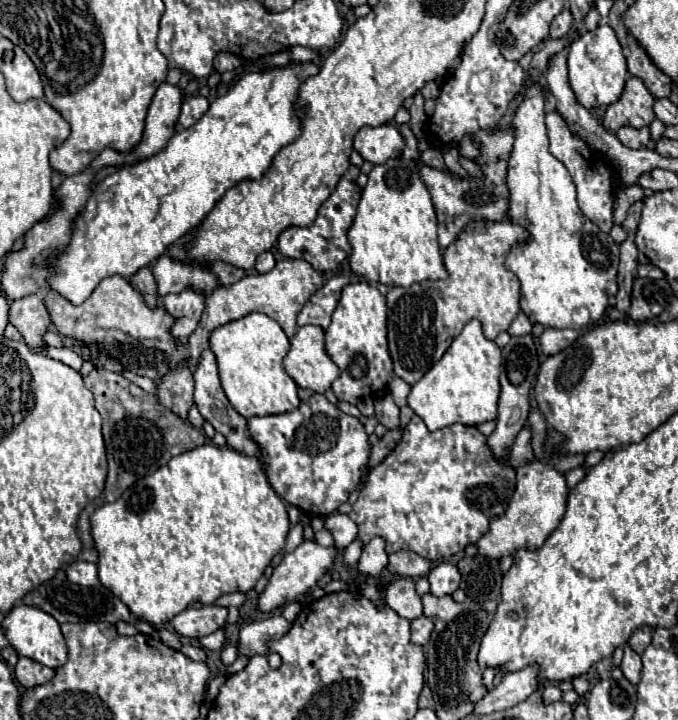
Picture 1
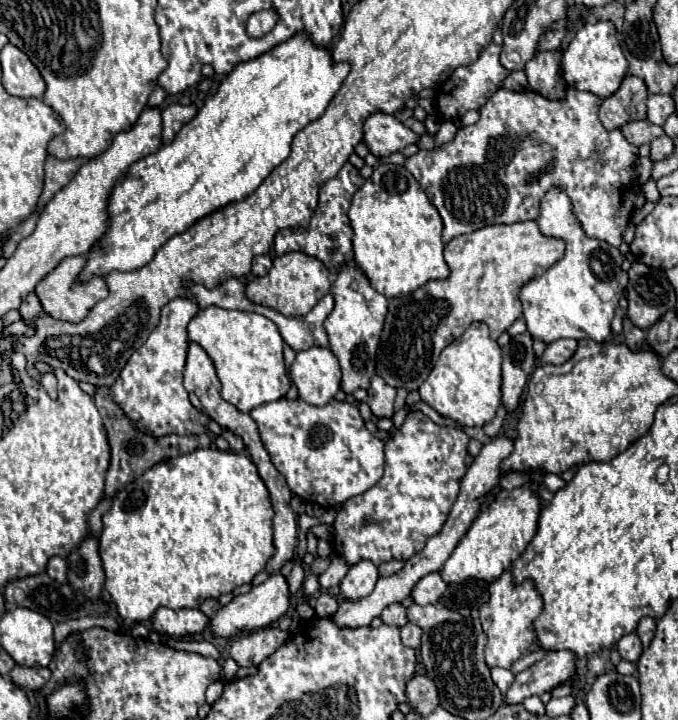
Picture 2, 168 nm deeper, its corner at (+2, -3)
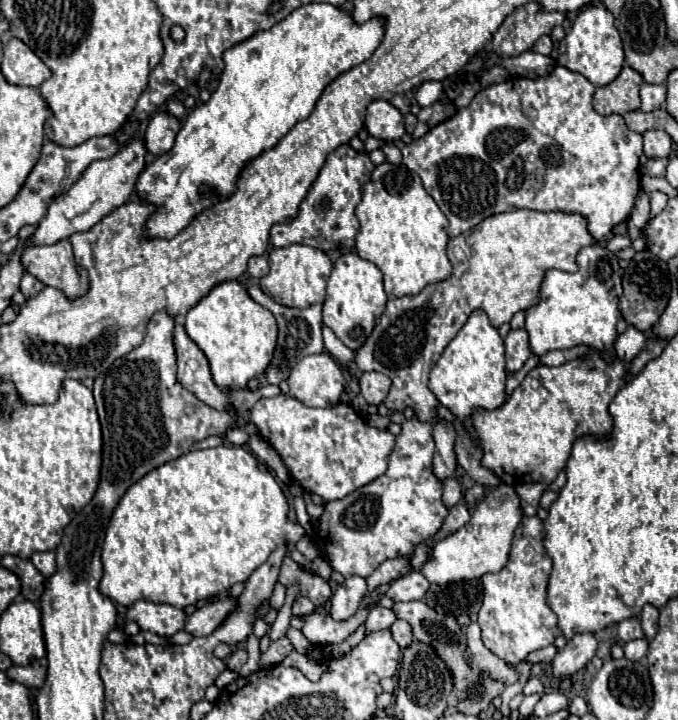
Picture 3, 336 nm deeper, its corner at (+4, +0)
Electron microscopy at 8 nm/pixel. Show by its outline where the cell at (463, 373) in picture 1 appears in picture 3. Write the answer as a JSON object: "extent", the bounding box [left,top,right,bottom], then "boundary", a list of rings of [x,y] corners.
{"extent":[428,310,506,420],"boundary":[[[476,310],[470,314],[468,322],[444,348],[442,356],[430,370],[428,388],[442,406],[446,406],[456,418],[464,420],[474,410],[494,410],[502,406],[504,384],[506,384],[504,342],[498,330],[490,326],[488,316],[482,310]]]}

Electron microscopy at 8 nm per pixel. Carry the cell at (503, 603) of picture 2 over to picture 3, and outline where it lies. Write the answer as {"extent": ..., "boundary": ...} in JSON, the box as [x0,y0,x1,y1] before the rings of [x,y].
{"extent":[478,516,560,666],"boundary":[[[538,516],[524,518],[522,524],[516,528],[508,564],[496,574],[482,576],[484,598],[478,612],[482,642],[490,652],[512,666],[524,662],[530,652],[550,646],[554,638],[560,636],[556,628],[556,614],[546,604],[546,586],[552,562],[542,546],[542,536],[542,520]]]}

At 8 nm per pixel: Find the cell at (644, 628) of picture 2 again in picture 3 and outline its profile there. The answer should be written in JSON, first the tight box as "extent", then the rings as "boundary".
{"extent":[638,604,658,640],"boundary":[[[646,604],[638,618],[640,618],[640,624],[642,624],[642,630],[644,630],[646,638],[652,640],[656,636],[656,630],[658,630],[658,610],[654,606]]]}

